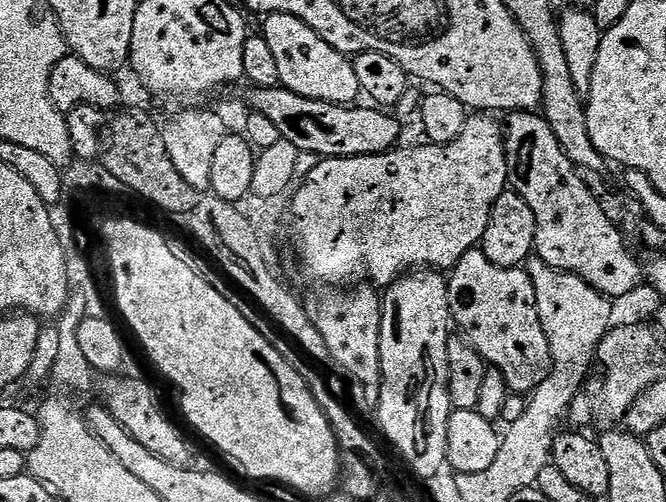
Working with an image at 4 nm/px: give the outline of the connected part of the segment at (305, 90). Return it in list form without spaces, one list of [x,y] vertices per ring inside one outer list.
[[[270,12],[263,17],[262,35],[270,46],[278,65],[278,78],[281,85],[302,98],[314,98],[318,102],[331,104],[352,104],[355,96],[361,95],[358,74],[354,74],[352,60],[344,53],[334,50],[306,22],[290,14]]]

